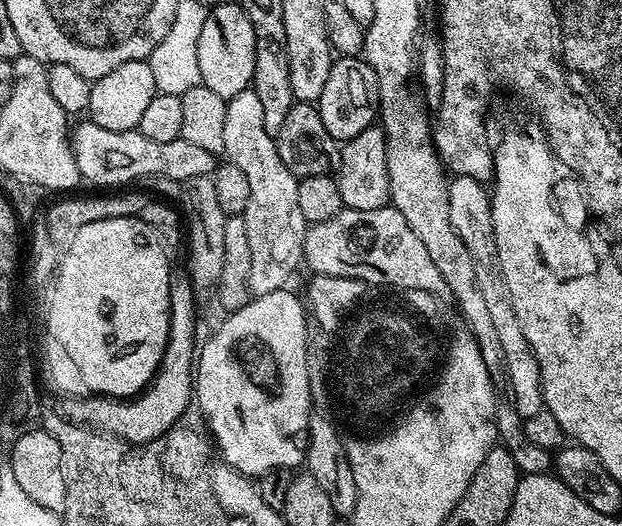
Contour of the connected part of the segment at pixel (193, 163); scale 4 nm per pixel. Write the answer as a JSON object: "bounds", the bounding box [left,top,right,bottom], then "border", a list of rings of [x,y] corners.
{"bounds":[70,120,216,188],"border":[[[82,120],[72,130],[70,146],[74,149],[76,168],[80,168],[83,179],[94,188],[122,188],[133,178],[146,178],[155,174],[158,178],[171,178],[174,184],[188,180],[188,176],[213,175],[216,156],[197,144],[190,143],[182,137],[168,140],[168,144],[156,144],[156,140],[148,140],[148,136],[137,130],[128,132],[112,132],[108,128],[100,128],[100,124]]]}

